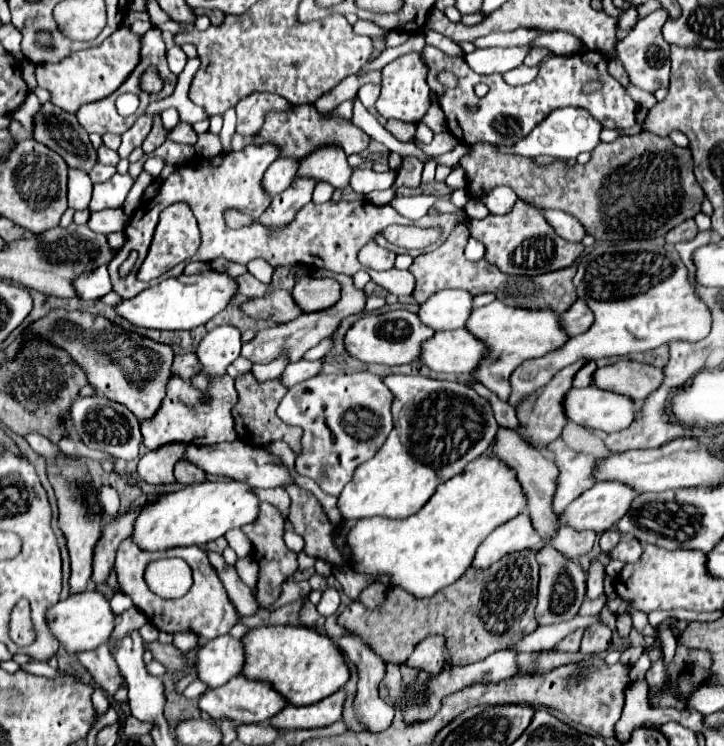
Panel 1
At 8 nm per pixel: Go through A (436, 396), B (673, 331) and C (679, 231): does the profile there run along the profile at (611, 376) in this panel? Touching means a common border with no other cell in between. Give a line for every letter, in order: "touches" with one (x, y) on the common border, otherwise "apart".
A: apart
B: touches (622, 357)
C: apart

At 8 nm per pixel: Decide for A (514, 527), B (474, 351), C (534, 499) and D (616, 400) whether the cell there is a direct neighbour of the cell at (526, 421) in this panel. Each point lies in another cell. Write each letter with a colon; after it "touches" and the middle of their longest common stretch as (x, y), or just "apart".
A: apart
B: apart
C: touches (527, 441)
D: touches (562, 405)

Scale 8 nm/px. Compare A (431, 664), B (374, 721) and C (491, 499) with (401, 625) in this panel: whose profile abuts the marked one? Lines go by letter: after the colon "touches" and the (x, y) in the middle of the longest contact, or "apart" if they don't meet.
A: touches (424, 638)
B: touches (372, 649)
C: touches (433, 593)

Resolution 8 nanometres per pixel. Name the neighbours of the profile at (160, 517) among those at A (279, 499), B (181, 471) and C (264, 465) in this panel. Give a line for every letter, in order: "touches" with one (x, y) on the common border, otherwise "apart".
A: touches (255, 494)
B: touches (198, 483)
C: touches (234, 479)

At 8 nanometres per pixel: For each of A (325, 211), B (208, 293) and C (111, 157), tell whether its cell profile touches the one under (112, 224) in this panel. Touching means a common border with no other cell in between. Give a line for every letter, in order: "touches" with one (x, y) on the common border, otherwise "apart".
A: touches (126, 222)
B: apart
C: apart

